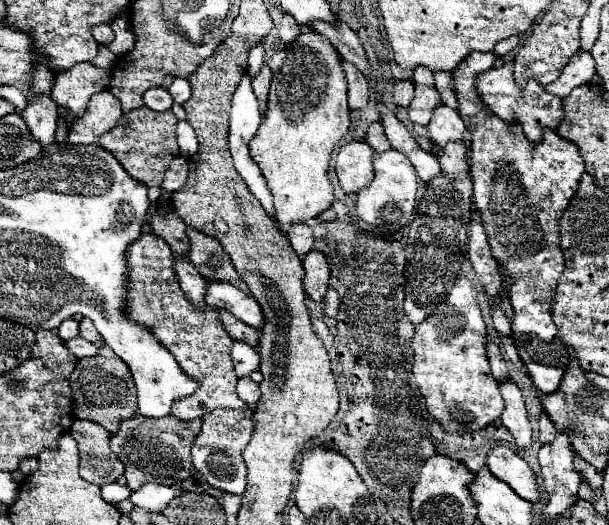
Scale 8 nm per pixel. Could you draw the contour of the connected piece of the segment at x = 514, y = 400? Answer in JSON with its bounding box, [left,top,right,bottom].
[499,378,531,448]

